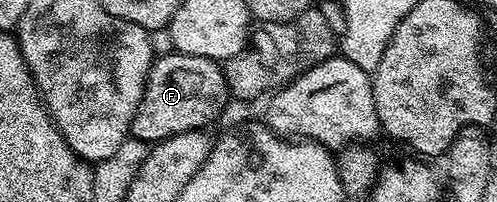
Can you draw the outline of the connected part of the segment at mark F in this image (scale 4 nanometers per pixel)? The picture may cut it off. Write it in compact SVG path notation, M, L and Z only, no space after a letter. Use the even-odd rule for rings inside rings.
M168 52L154 57L153 66L145 81L145 91L133 117L131 134L146 144L162 142L183 132L205 130L231 102L224 69L214 59Z

